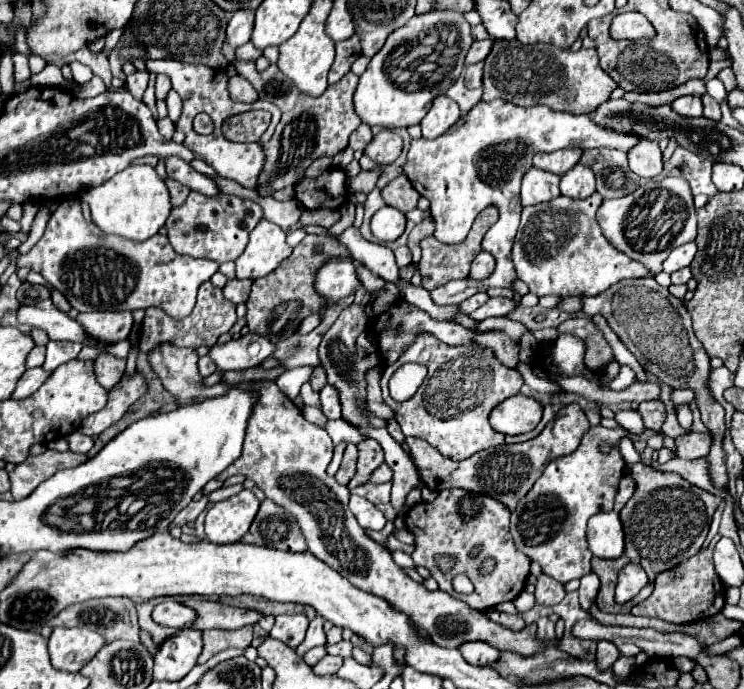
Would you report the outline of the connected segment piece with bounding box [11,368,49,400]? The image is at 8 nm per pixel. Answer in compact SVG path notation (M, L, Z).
M31 368L31 370L27 370L27 372L21 376L21 382L17 382L17 386L15 386L11 398L13 398L13 400L23 400L23 398L31 396L47 378L49 378L49 374L43 372L41 368Z

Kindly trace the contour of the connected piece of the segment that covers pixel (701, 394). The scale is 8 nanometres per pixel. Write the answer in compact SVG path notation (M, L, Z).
M635 278L635 280L623 280L619 284L613 284L609 290L597 294L597 296L581 296L583 312L587 316L601 314L607 318L609 326L613 326L615 334L621 338L621 342L633 352L637 362L657 376L659 382L671 386L671 388L691 388L695 392L695 404L701 412L701 420L705 426L713 432L713 446L707 456L711 478L717 488L727 488L727 472L725 472L725 458L721 450L721 440L725 434L725 410L715 400L711 388L709 388L709 354L701 346L701 342L695 338L693 326L691 326L691 314L685 308L685 302L669 294L667 288L659 286L655 278Z

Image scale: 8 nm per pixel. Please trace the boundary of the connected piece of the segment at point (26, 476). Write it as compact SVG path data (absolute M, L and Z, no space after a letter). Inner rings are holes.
M47 448L39 456L29 456L25 462L17 464L17 468L9 474L11 476L11 494L13 500L21 500L29 496L43 480L51 478L55 472L63 468L79 466L87 460L83 454L75 452L57 452Z

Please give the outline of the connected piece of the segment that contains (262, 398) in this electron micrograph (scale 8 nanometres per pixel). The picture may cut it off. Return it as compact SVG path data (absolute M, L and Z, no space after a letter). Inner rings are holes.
M267 380L259 386L259 402L255 404L249 418L241 456L237 458L237 462L233 462L233 466L225 468L217 478L213 478L213 482L203 488L205 494L219 490L223 482L235 474L253 480L267 498L293 514L307 540L309 552L313 552L327 566L337 570L353 586L377 594L389 604L393 604L397 610L405 612L439 646L457 648L459 644L469 640L485 640L497 650L513 650L525 656L541 650L541 646L535 642L535 626L523 628L521 632L511 632L501 624L485 618L481 612L469 608L465 602L441 590L431 592L423 584L411 580L405 570L395 564L391 552L385 546L367 538L365 530L357 524L355 516L347 506L347 486L341 486L335 482L335 478L327 476L325 468L333 456L333 442L325 428L307 422L301 410L277 388L275 382Z

